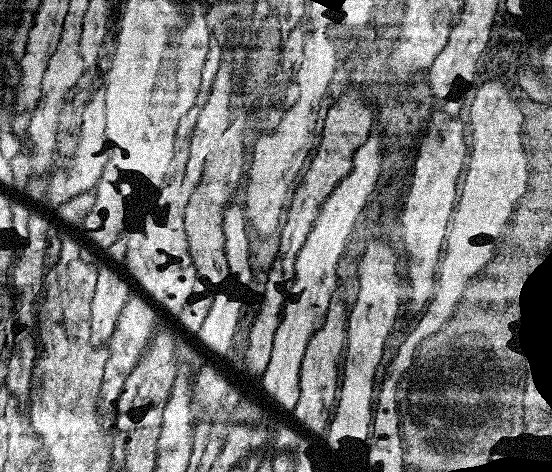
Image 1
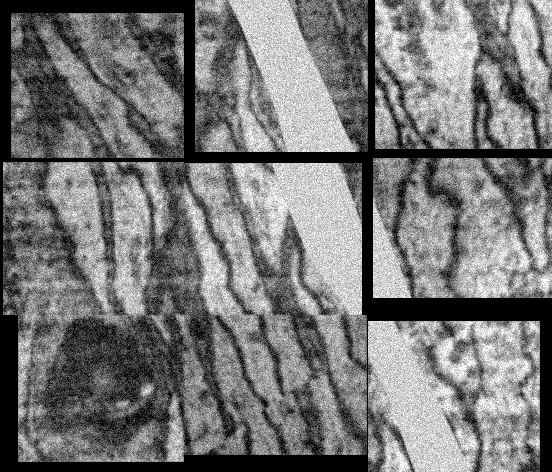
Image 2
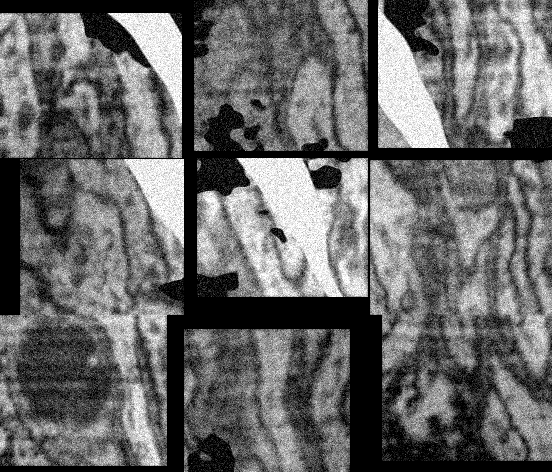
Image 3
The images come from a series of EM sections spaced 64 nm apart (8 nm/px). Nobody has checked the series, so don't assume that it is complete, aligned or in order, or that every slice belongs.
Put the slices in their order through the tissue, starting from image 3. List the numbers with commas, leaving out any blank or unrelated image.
3, 2, 1

